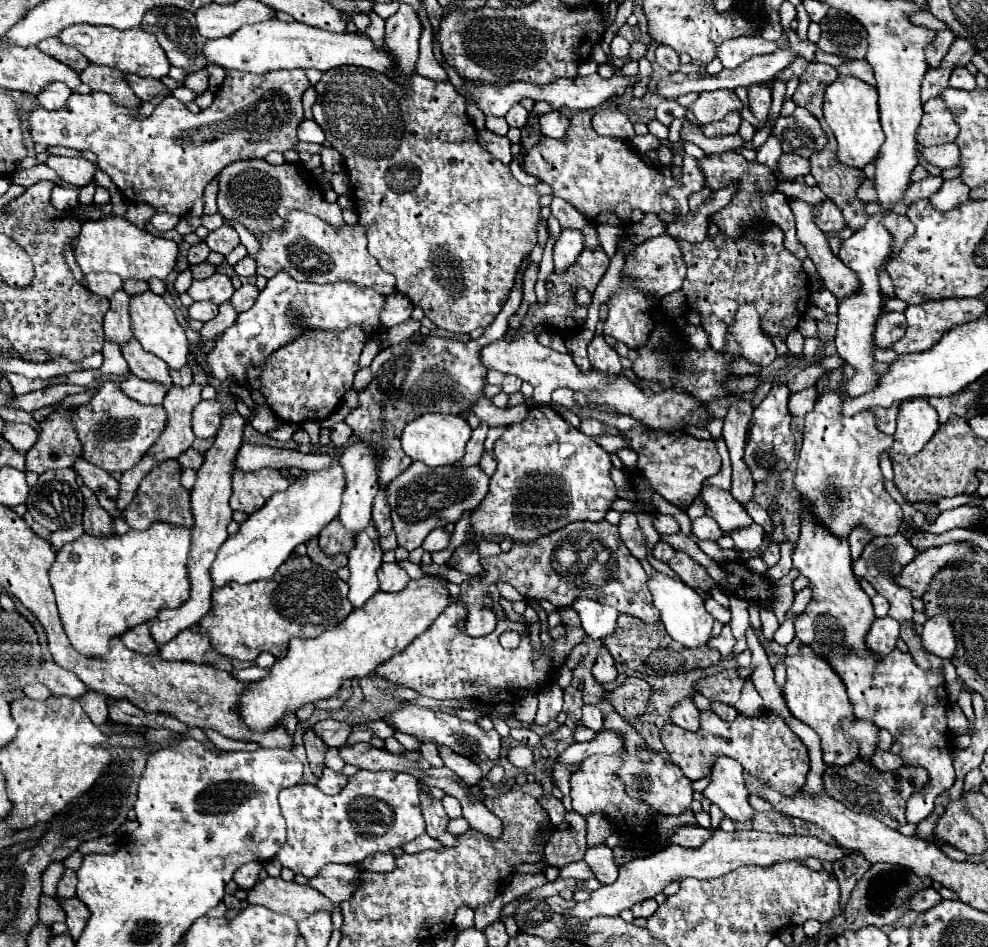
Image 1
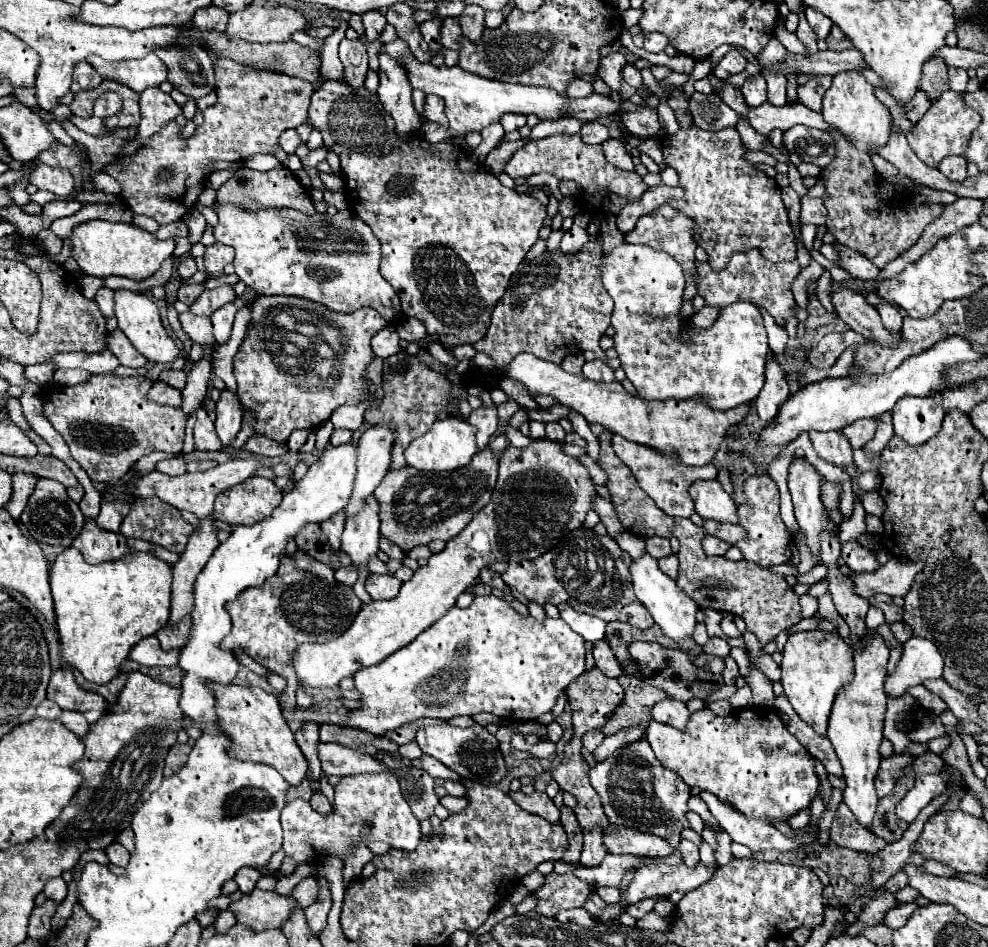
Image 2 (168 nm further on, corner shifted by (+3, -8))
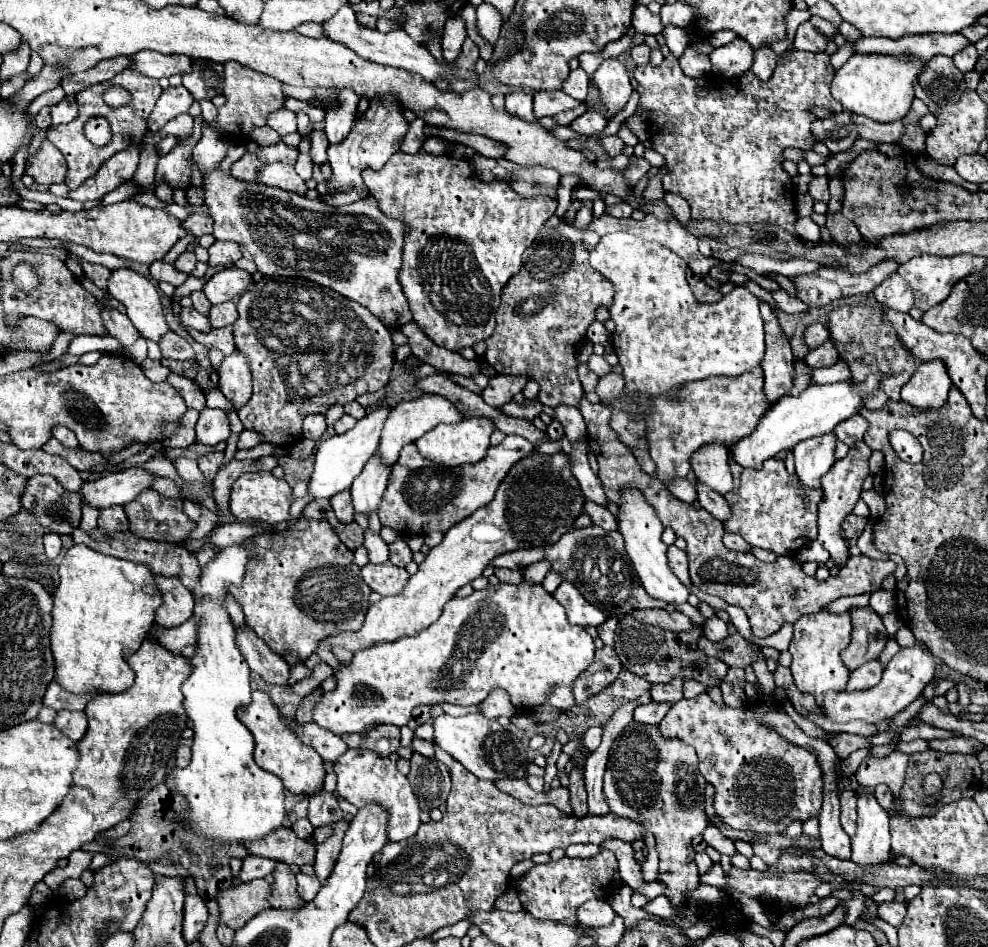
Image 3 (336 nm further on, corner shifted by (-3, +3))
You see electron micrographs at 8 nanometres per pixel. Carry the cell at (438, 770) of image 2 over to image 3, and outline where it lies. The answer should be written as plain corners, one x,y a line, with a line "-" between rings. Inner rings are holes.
414,737
412,747
414,747
414,751
422,753
424,757
434,757
434,743
432,743
432,741
422,741
422,739

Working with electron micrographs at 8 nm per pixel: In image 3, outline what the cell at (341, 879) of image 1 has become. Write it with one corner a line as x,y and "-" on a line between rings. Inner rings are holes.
298,873
296,875
296,881
298,881
298,893
304,901
312,901
320,889
320,883
316,879
316,875
304,875
304,873

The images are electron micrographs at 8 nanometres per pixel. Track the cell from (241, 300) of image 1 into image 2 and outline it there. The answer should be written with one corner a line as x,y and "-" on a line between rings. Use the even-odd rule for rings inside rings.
226,304
226,306
218,308
218,310
210,316
210,322
212,322
212,326
214,326
214,338
216,338
218,344
224,344
224,342
228,340
236,312
238,312
238,310
236,310
234,304

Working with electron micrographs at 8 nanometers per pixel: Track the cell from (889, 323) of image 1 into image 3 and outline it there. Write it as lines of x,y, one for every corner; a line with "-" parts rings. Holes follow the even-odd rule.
898,275
884,279
874,289
874,297
884,307
890,307
890,309
896,309
896,311
902,311
902,313
908,313
914,305
914,295
912,295
908,283
904,279
900,279

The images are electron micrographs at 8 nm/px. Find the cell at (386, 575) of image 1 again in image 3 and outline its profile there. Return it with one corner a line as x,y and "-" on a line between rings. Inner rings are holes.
388,561
382,565
364,565
362,577
370,585
370,589
378,591
380,595
398,595
410,575
404,567
396,567

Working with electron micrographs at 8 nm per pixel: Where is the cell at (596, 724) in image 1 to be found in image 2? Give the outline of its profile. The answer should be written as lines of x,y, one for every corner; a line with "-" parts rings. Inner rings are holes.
590,730
590,732
586,732
586,734
582,736
582,744
584,744
584,748
586,748
588,752
594,752
596,746
598,746
602,740
604,740
604,734
602,734
600,730

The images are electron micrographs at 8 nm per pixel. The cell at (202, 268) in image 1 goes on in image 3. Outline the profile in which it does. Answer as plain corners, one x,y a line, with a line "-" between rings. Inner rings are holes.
194,291
194,293
190,293
190,299
192,299
192,303
194,303
194,307
196,307
198,311
202,311
202,313
208,313
208,311
210,311
210,301
206,299
204,291

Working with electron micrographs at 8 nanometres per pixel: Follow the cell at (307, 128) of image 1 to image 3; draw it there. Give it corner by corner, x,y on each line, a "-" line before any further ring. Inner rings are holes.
282,109
276,111
274,115
270,115
270,123
268,123
274,131
278,131
280,135
290,135
296,133
296,113

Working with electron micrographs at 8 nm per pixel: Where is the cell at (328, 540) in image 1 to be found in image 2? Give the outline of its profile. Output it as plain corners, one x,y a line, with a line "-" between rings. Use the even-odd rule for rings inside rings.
336,512
332,518
328,518
328,522
322,522
322,530
330,540
330,546
334,550
340,550
340,536
344,530
344,512

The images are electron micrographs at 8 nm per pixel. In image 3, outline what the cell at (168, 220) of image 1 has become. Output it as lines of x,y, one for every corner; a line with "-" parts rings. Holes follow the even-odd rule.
194,213
194,215
190,215
186,221
182,221
182,227
184,227
188,233
200,237
200,235
204,235
204,233
212,233
212,219
210,219
208,215
204,215
204,213

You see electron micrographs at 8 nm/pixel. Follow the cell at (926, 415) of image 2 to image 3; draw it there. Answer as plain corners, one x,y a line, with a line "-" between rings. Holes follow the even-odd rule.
942,361
920,363
910,381
902,387
902,401
916,409
936,409
948,399
952,381

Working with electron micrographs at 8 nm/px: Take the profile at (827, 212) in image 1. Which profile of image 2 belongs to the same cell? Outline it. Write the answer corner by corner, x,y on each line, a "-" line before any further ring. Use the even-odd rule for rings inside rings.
804,196
802,198
802,212
800,212
800,222
802,224
824,224
826,222
826,210
824,210
824,204
822,204
822,198
810,198
810,196

